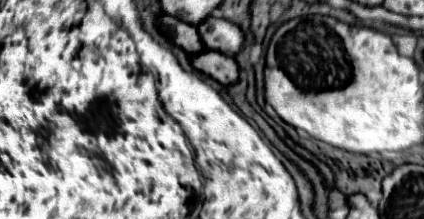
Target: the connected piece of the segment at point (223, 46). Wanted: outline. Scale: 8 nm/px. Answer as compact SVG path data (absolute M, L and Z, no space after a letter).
M210 17L210 23L204 23L198 27L198 33L202 35L202 41L206 43L206 49L218 51L218 53L230 53L238 55L244 47L244 33L238 25Z

